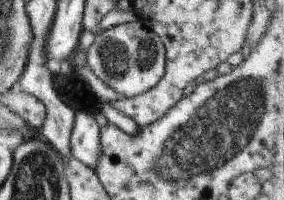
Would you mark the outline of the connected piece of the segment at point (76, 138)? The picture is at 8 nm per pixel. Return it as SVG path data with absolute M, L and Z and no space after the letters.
M75 111L69 137L70 157L94 169L100 159L99 127L86 111Z

